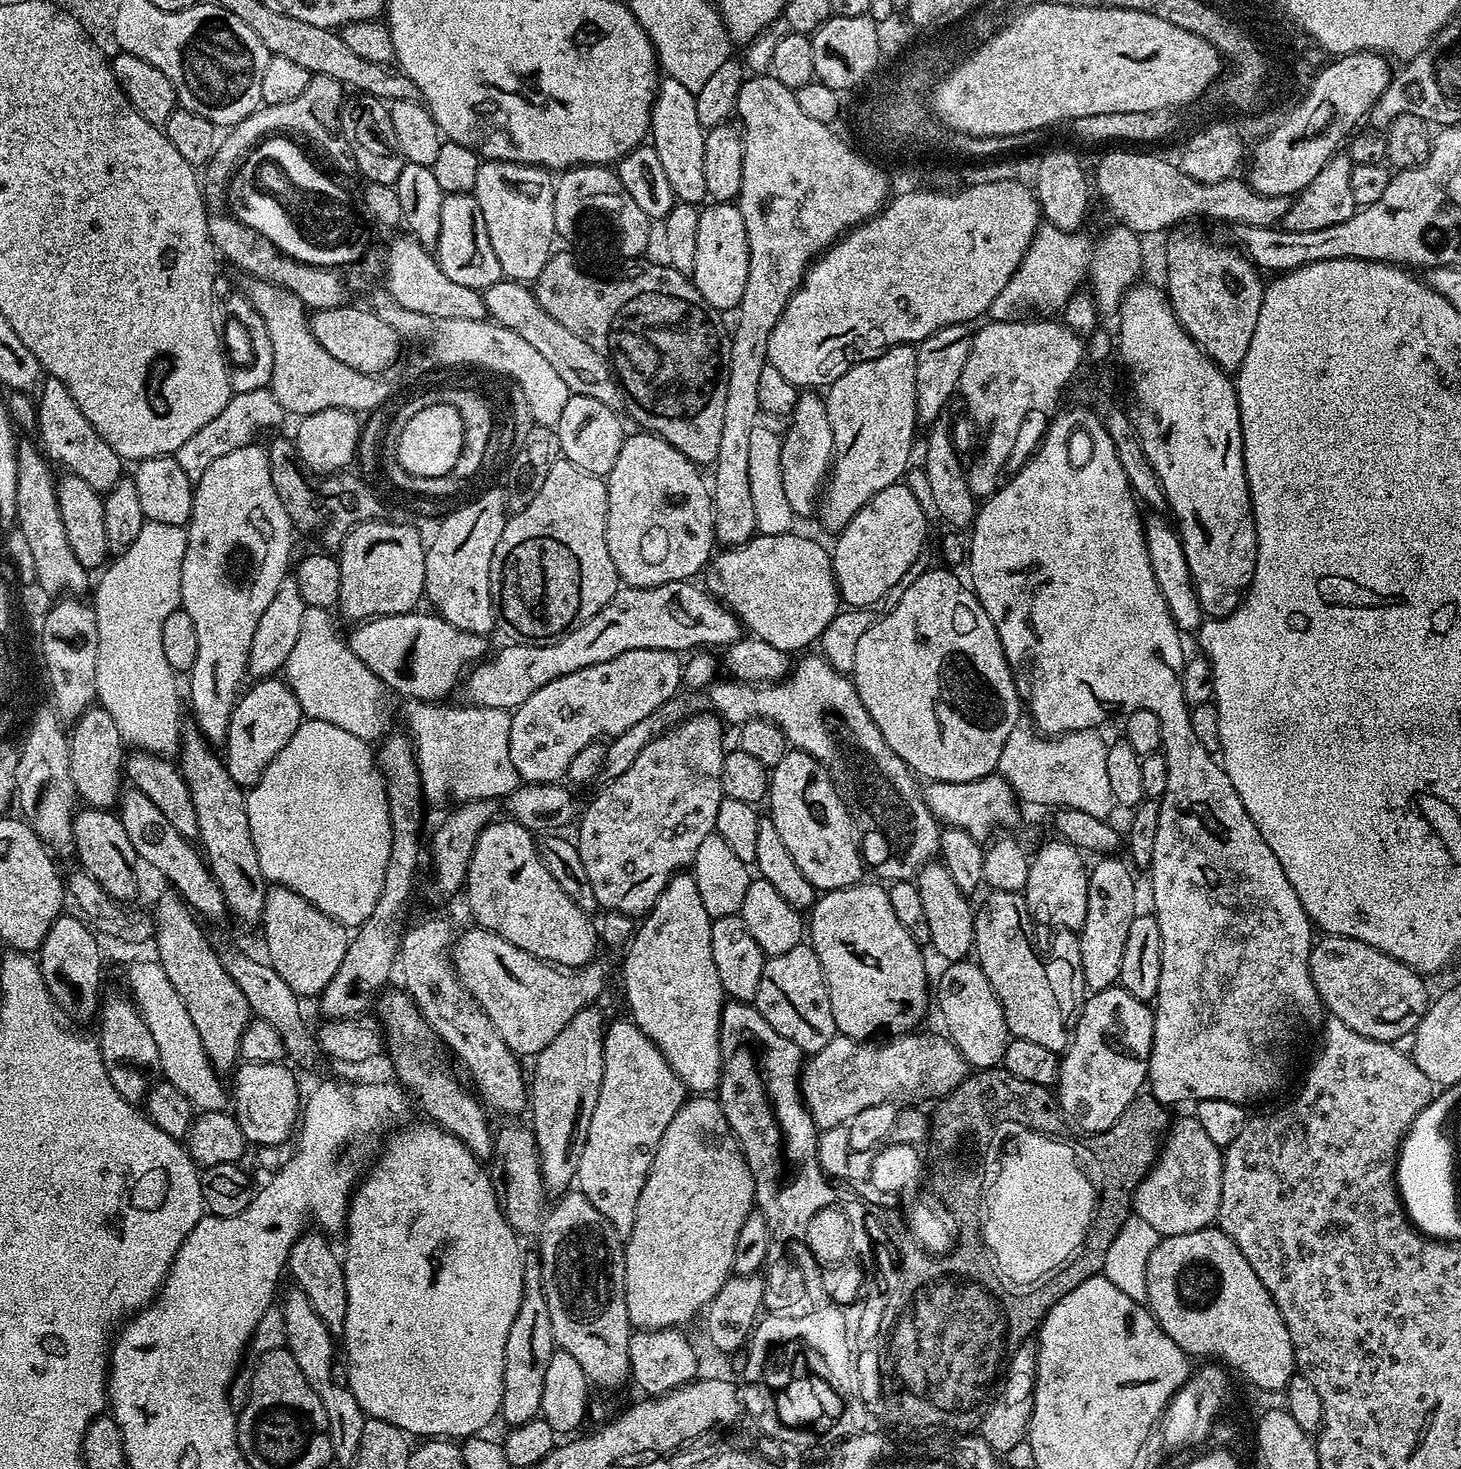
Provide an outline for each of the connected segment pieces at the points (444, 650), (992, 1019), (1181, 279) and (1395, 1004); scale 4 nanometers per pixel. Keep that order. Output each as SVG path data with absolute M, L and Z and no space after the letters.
M413 610L406 614L397 616L377 616L375 620L365 620L357 623L356 628L349 634L346 640L346 647L355 654L366 666L375 674L381 682L384 683L385 689L397 692L398 695L404 696L408 700L426 700L429 702L440 702L456 688L456 683L465 679L473 662L480 662L485 659L489 651L488 640L478 634L470 634L450 626L442 617Z
M971 959L951 961L947 965L948 969L940 976L940 981L934 984L934 1004L940 1007L940 1016L944 1019L946 1035L949 1040L958 1046L958 1050L966 1058L966 1062L973 1069L983 1070L985 1068L997 1067L1003 1061L1006 1054L1006 1046L1010 1039L1010 1033L1006 1026L1006 1018L1002 1014L1002 1006L994 994L994 986L990 986L990 978L982 974L980 965Z
M1175 232L1171 233L1164 252L1168 263L1168 301L1193 342L1218 367L1235 373L1242 366L1242 358L1246 358L1246 350L1250 350L1254 326L1258 326L1265 281L1260 281L1261 273L1243 251L1235 247L1219 248L1200 232Z
M1321 935L1313 943L1308 965L1321 1005L1346 1022L1350 1030L1366 1038L1400 1042L1403 1036L1411 1037L1415 1033L1428 1011L1430 995L1424 985L1425 977L1366 942L1345 936Z

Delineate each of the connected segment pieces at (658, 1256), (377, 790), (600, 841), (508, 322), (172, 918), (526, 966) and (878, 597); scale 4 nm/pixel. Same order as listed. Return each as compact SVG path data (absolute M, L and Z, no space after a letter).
M696 1094L685 1099L680 1113L666 1126L666 1134L662 1134L662 1142L658 1142L658 1150L654 1154L654 1162L650 1166L650 1174L646 1178L646 1186L642 1186L642 1194L638 1194L638 1210L634 1210L634 1226L626 1237L624 1244L624 1289L626 1290L626 1310L628 1321L633 1329L679 1329L688 1324L696 1315L707 1309L708 1304L722 1290L722 1286L733 1275L734 1242L738 1242L738 1234L746 1222L746 1218L754 1211L756 1203L756 1183L750 1174L750 1166L742 1154L735 1134L730 1130L730 1122L726 1122L726 1114L720 1109L719 1099L708 1094Z
M305 719L299 730L282 746L282 750L266 766L262 778L247 793L248 817L250 818L250 834L254 838L254 850L258 850L258 866L262 866L262 874L269 885L289 888L291 892L297 892L306 902L310 902L322 914L326 914L332 920L345 926L359 926L370 918L374 906L378 902L378 894L382 894L382 882L386 878L386 858L390 858L390 818L388 817L388 790L384 783L384 777L380 775L377 757L370 749L369 741L362 738L354 738L347 730L338 730L330 722Z
M707 715L697 720L685 719L649 742L646 750L634 758L630 770L607 781L605 788L589 802L588 809L585 812L583 809L574 843L601 909L633 918L643 917L658 902L673 876L694 862L698 846L715 833L718 806L722 806L725 797L720 775L726 751L726 728L715 715Z
M502 278L494 282L494 286L483 289L482 295L485 313L506 330L514 330L518 338L530 342L530 346L534 346L534 350L538 350L538 354L542 354L542 358L546 358L546 362L554 366L562 382L566 382L571 395L594 398L597 402L602 402L602 406L614 409L621 407L620 388L616 385L616 379L613 378L610 366L602 358L602 354L598 354L598 350L594 350L590 342L582 342L578 334L566 330L562 322L550 318L550 314L542 310L535 291L527 283Z
M168 891L156 900L155 959L162 966L162 970L166 970L170 986L178 990L178 998L182 998L182 1006L186 1006L186 1014L190 1014L190 1022L194 1022L198 1038L202 1038L204 1052L213 1069L217 1073L231 1073L240 1060L242 1030L246 1030L250 1019L246 997L223 968L217 949L212 949L207 936L200 930L196 913L189 908L179 892Z
M479 926L472 927L472 930L466 931L461 937L460 935L455 939L453 943L453 949L450 953L452 957L452 962L455 966L456 972L459 974L459 980L467 988L467 992L471 994L473 998L482 1006L483 1012L490 1022L493 1022L494 1028L498 1030L498 1034L502 1035L502 1040L510 1046L512 1052L522 1058L532 1058L536 1054L540 1053L546 1048L570 1024L570 1020L580 1013L584 1007L595 1005L596 1001L602 994L606 986L606 970L597 962L589 962L584 965L581 969L571 969L565 970L555 965L551 965L543 960L537 959L536 956L530 955L528 952L522 950L520 947L514 946L512 943L507 942L506 939L502 938L500 935L494 934L492 931L486 931Z
M901 482L886 486L886 490L878 490L854 518L835 537L836 545L831 545L832 569L836 575L836 587L840 599L848 608L872 608L883 601L886 590L897 584L914 566L914 562L925 551L924 543L928 540L928 515L926 509L920 505L918 498L914 498L907 483Z

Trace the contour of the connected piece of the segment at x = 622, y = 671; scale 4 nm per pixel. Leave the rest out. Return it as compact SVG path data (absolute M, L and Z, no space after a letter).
M649 648L626 650L626 654L618 654L618 658L610 658L610 662L598 662L594 666L586 666L574 674L566 674L561 680L546 682L546 686L542 686L542 690L534 690L534 694L530 694L530 698L526 698L526 702L522 702L522 706L518 706L512 712L512 721L510 722L510 762L514 762L514 770L518 773L523 783L555 784L563 781L567 777L568 767L574 762L574 758L578 758L578 754L582 754L582 750L586 750L586 746L590 746L594 742L603 741L605 739L603 736L613 738L626 730L630 730L630 726L634 726L637 722L642 722L642 718L646 718L646 714L654 714L654 710L658 710L662 705L667 704L669 700L677 695L676 691L681 691L681 688L681 657L674 652L650 650Z

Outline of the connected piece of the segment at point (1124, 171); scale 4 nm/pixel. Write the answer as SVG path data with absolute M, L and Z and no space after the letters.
M1108 152L1100 160L1100 165L1096 168L1096 176L1094 172L1094 188L1100 191L1100 196L1102 199L1108 203L1108 208L1117 216L1116 220L1119 221L1121 225L1129 227L1130 230L1139 233L1146 234L1146 232L1160 232L1163 228L1171 229L1173 226L1171 224L1176 224L1179 220L1186 220L1190 216L1209 216L1212 220L1225 220L1228 226L1235 226L1237 224L1245 224L1246 226L1258 226L1259 228L1271 228L1273 226L1279 225L1285 214L1287 214L1290 207L1290 200L1287 196L1262 196L1258 194L1254 189L1251 188L1243 179L1231 178L1217 182L1216 184L1202 184L1196 181L1190 176L1190 174L1183 171L1179 163L1174 162L1171 164L1168 160L1163 160L1160 156L1151 156L1148 152Z

